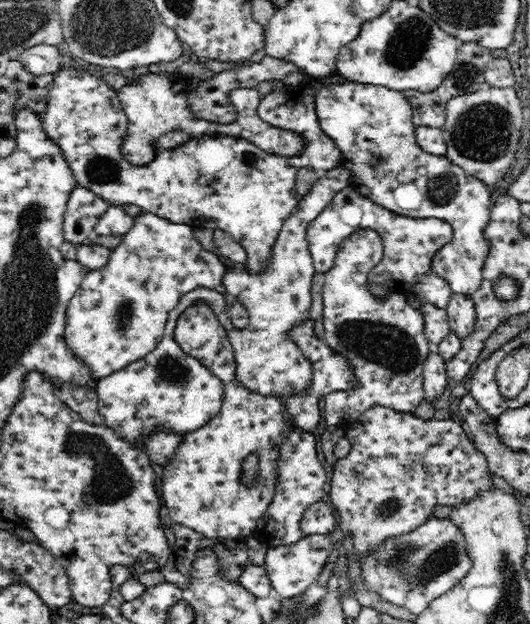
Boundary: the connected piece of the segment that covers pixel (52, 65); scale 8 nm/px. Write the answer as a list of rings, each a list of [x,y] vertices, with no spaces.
[[[49,44],[29,47],[29,49],[23,51],[19,61],[25,70],[35,76],[55,75],[65,65],[65,59],[62,57],[58,47]]]

